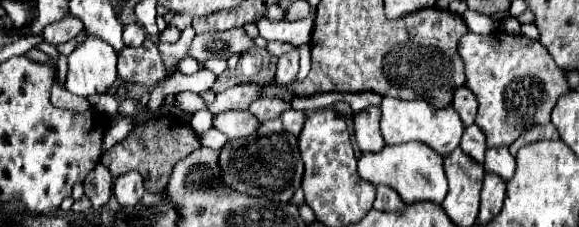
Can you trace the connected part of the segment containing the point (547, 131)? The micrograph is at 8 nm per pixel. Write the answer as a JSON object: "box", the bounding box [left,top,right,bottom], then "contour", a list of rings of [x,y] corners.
{"box":[509,123,559,155],"contour":[[[549,123],[549,125],[535,125],[535,127],[527,133],[527,137],[521,139],[521,135],[519,135],[519,139],[509,145],[509,151],[515,155],[521,145],[533,143],[533,141],[537,141],[537,139],[557,139],[557,137],[559,137],[559,131],[557,131],[551,123]]]}

